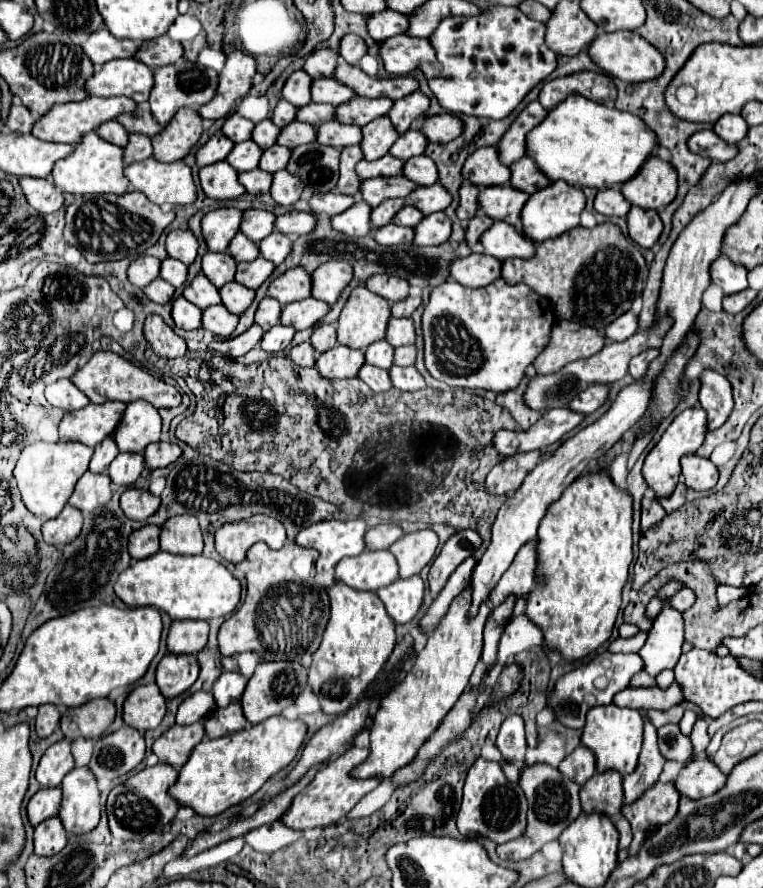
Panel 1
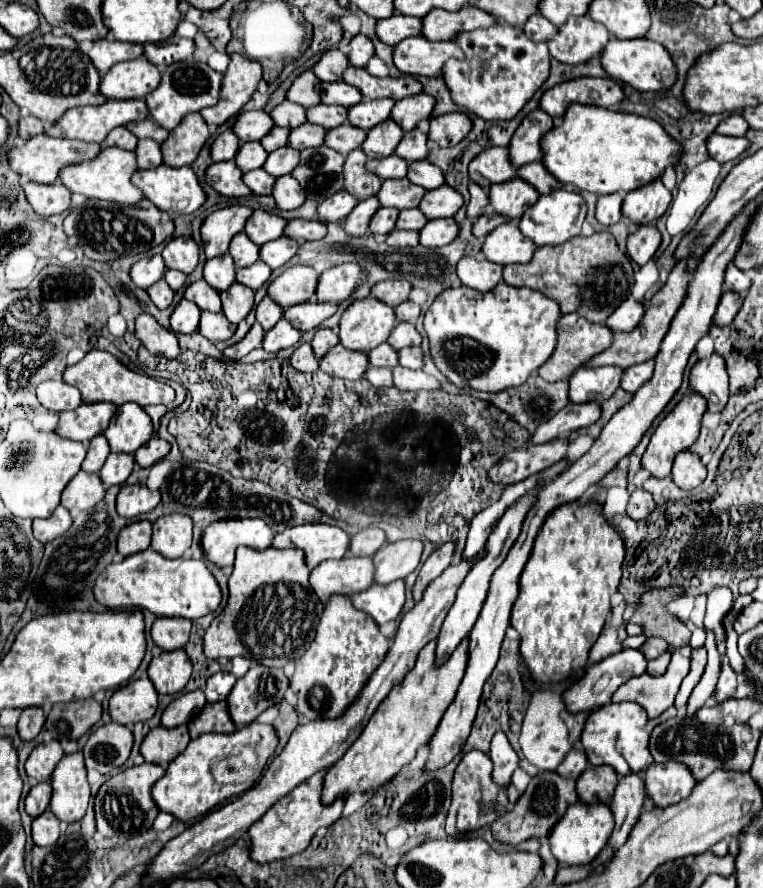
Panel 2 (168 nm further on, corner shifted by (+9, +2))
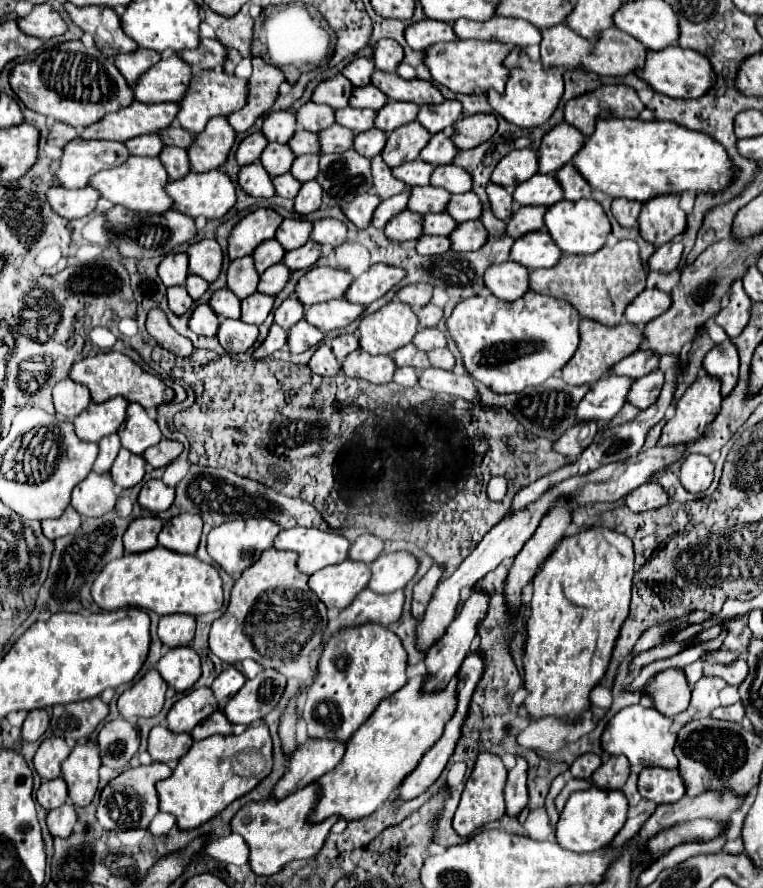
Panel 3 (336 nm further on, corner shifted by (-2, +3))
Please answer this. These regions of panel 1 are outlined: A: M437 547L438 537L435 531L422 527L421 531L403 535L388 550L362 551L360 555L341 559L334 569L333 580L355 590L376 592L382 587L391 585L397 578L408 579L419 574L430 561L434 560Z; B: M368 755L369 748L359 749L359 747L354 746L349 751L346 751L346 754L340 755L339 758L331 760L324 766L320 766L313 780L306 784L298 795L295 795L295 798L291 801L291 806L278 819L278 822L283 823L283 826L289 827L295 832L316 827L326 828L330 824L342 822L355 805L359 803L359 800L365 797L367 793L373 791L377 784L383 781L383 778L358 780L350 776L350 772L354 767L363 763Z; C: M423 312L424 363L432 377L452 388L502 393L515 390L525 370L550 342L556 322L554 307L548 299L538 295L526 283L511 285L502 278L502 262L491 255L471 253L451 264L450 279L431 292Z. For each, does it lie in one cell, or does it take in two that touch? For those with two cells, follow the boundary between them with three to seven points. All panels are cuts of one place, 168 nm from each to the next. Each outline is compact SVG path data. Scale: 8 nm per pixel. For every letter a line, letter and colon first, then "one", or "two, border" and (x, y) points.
A: two, border (388, 549), (398, 567), (398, 577)
B: one
C: two, border (450, 278), (472, 288), (485, 286), (497, 278), (501, 278)

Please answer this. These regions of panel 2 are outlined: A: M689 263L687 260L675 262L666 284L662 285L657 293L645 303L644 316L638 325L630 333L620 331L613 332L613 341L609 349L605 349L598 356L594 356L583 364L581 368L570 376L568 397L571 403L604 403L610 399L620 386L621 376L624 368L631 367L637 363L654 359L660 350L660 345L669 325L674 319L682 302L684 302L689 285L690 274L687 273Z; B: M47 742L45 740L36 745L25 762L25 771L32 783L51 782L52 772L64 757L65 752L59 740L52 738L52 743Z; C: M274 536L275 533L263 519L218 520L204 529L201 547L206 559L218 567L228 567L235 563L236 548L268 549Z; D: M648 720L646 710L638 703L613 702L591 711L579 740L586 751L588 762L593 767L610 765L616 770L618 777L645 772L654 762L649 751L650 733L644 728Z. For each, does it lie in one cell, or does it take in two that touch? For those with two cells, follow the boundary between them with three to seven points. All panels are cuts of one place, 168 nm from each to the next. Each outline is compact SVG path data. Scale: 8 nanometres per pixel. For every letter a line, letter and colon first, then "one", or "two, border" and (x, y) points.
A: two, border (581, 368), (613, 365), (619, 366), (622, 369)
B: one
C: one
D: one

